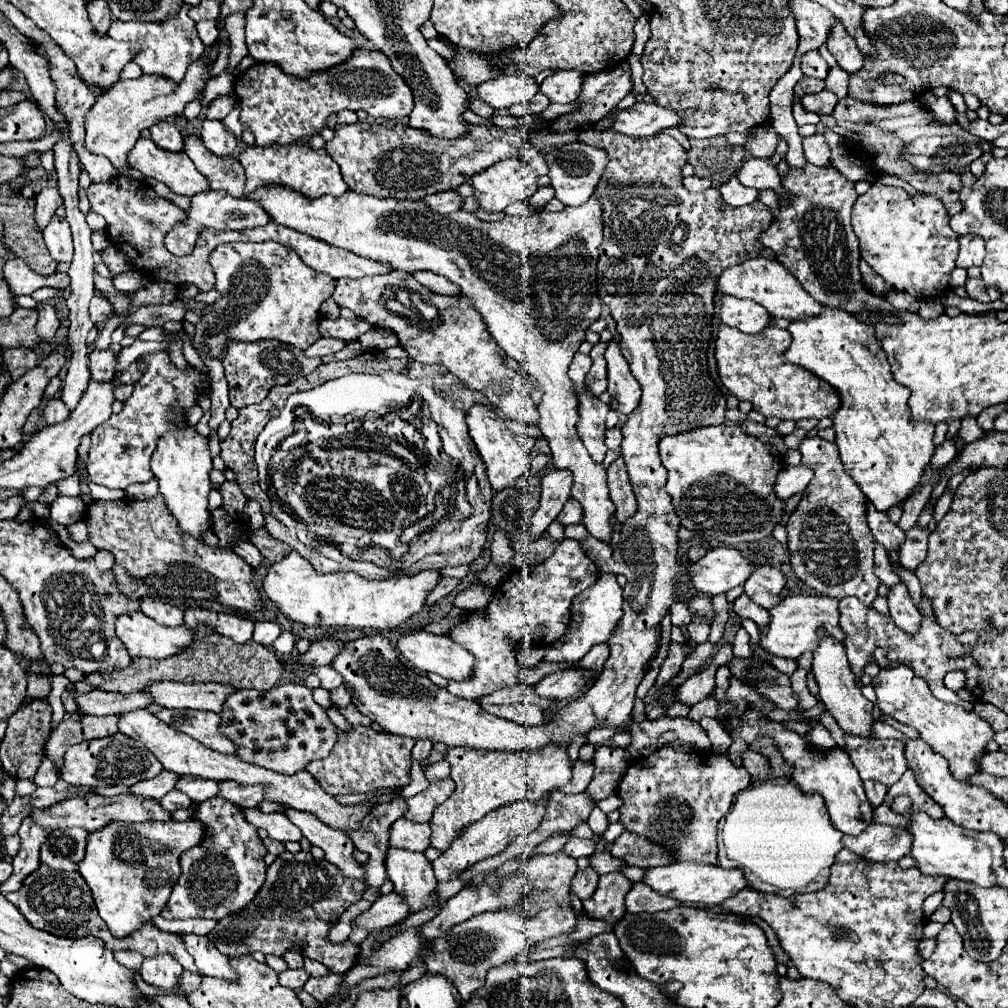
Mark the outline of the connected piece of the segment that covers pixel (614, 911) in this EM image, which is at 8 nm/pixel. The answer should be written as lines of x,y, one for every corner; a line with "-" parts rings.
620,872
600,876
596,892
588,900
582,900
586,914
608,924
616,924
624,916
624,896
630,888
632,882

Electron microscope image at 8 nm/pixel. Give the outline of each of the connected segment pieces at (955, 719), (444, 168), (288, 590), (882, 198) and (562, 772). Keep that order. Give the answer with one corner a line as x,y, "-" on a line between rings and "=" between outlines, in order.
904,662
880,670
880,674
872,680
872,686
878,696
878,708
884,714
890,714
900,724
916,728
920,732
920,738
934,752
948,760
952,776
956,776
958,780
968,780
972,774
978,772
978,760
988,752
988,744
994,738
994,730
986,720
982,720
974,712
966,712
960,706
946,704
934,698
926,680
916,676
916,672
=
354,122
336,126
336,136
326,148
340,166
340,174
350,190
376,198
422,200
428,194
456,190
474,174
504,158
520,158
520,152
526,148
522,132
526,130
470,126
468,136
462,136
462,140
444,140
400,122
=
292,552
282,562
268,568
264,592
290,620
302,622
310,628
388,630
418,614
440,578
438,570
424,570
414,576
392,576
388,580
366,580
354,572
320,574
304,556
=
874,184
866,194
862,194
852,210
852,228
860,238
860,254
870,264
870,268
882,276
894,290
906,292
916,298
936,298
948,290
950,274
956,268
954,260
958,256
958,236
948,224
948,212
938,198
910,194
904,188
894,188
886,184
=
548,742
536,750
520,752
496,752
496,750
474,750
474,748
448,748
446,762
450,764
450,776
456,782
456,792
452,792
432,816
432,846
446,850
458,836
458,830
484,818
488,812
516,802
530,800
536,802
542,794
564,786
572,778
572,764
568,758
568,746

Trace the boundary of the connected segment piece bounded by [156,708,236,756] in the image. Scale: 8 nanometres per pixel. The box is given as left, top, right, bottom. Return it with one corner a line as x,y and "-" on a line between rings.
160,710
156,714
162,722
180,732
186,732
190,738
198,740
206,748
212,748
220,754
236,754
236,746
230,738
220,732
220,716
214,712
192,712
192,710

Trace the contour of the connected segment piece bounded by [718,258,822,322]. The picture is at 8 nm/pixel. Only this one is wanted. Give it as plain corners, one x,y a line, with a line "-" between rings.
752,258
744,264
732,266
726,272
722,272
718,280
718,290
722,294
730,294
736,298
750,298
764,306
770,316
774,318
786,318
790,322
804,320
810,316
818,316
822,312
822,306
800,286
800,282
776,260
766,260
766,258

